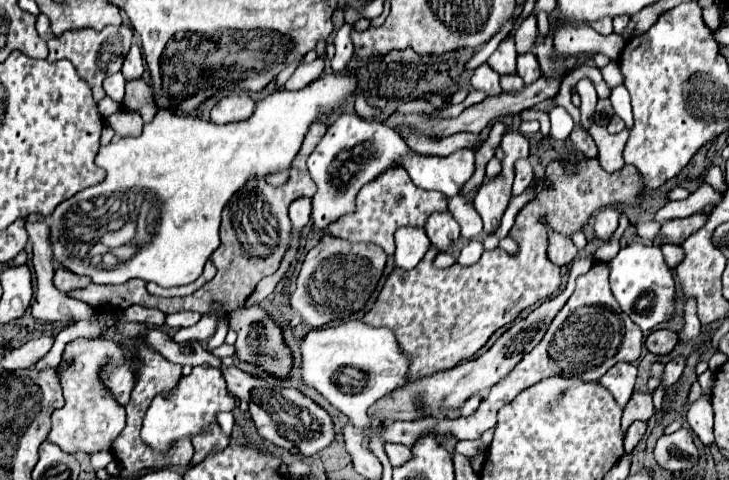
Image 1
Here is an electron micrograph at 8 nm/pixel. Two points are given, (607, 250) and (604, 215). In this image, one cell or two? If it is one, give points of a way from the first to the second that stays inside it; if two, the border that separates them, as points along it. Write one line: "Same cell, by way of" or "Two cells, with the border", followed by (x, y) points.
Two cells, with the border (604, 242), (611, 239), (615, 231), (617, 230), (621, 212)

